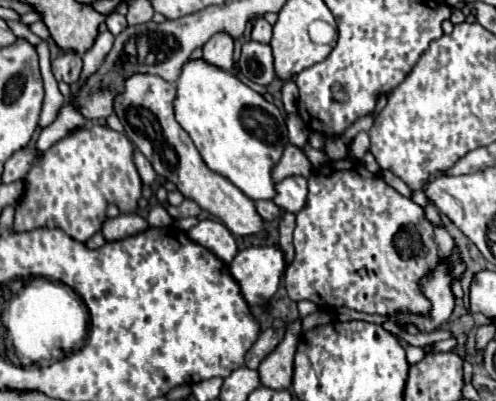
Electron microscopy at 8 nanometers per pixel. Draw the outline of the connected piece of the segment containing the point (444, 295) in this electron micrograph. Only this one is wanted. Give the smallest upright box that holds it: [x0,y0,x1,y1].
[390,262,454,332]

